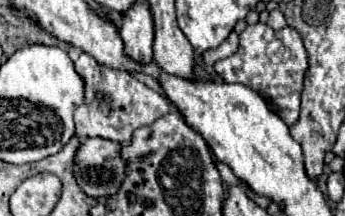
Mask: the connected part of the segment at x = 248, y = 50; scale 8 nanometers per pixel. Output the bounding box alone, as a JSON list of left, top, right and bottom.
[214,23,308,125]

